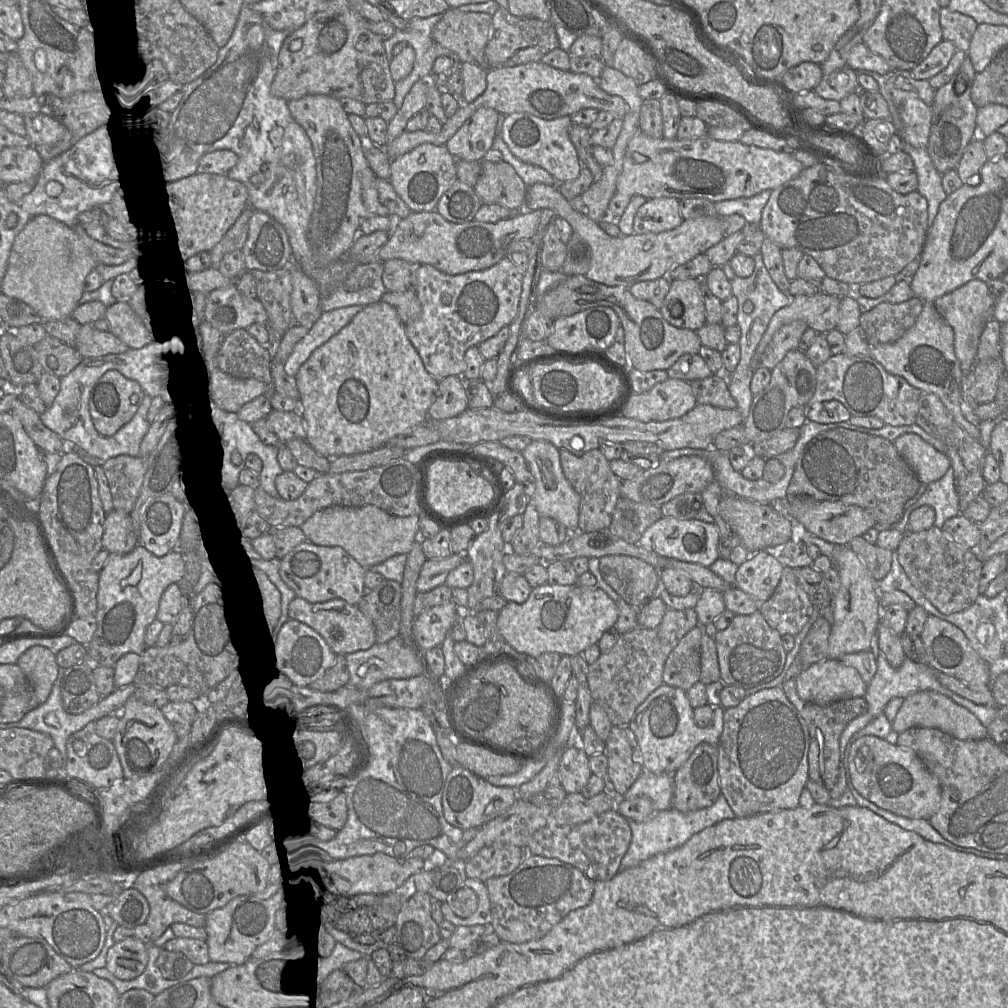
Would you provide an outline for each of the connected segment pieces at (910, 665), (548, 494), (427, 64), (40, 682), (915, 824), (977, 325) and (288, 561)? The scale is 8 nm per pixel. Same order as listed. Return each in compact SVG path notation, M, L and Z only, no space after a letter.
M881 651L877 656L876 662L877 671L870 683L867 684L866 693L864 695L864 699L868 705L867 711L850 721L850 723L846 726L840 736L840 758L842 759L842 761L844 759L845 749L850 738L856 732L864 728L878 714L882 713L888 702L893 698L904 699L913 693L924 690L930 690L943 694L953 700L958 705L968 709L981 721L981 723L985 727L987 727L996 716L996 705L979 705L952 692L938 681L936 672L941 671L934 671L929 665L919 664L909 658L905 658L901 666L894 668L888 663L887 659Z
M532 440L521 453L535 480L535 492L530 501L534 504L540 517L549 517L560 522L571 533L579 532L581 498L563 473L559 449L547 441Z
M442 14L427 18L414 17L408 21L409 27L406 30L396 29L391 38L383 41L383 47L389 61L394 57L393 47L400 42L406 42L415 52L412 71L395 84L393 102L398 108L414 83L432 75L433 64L436 58L448 56L458 61L458 56L455 53L443 48L432 38L432 31L441 18Z
M32 646L18 659L17 664L34 689L39 704L44 703L60 673L56 655L44 646Z
M849 752L846 756L846 783L848 790L851 791L852 795L854 796L855 800L857 801L857 805L860 807L866 807L876 813L877 815L883 817L887 821L894 823L901 828L913 831L917 834L919 834L921 837L923 837L926 840L929 840L931 842L934 842L936 844L942 844L949 849L964 852L964 853L970 853L982 858L987 859L995 859L995 860L1005 860L1007 855L1002 853L992 853L992 852L984 852L980 851L975 848L970 847L962 847L955 845L945 838L941 836L941 834L935 830L935 828L930 824L930 822L927 819L909 819L905 818L899 815L896 815L892 812L889 812L887 810L881 809L878 806L876 806L874 803L870 802L869 800L865 799L853 786L851 782L850 772L848 768L848 757Z
M973 279L959 288L937 298L933 304L938 313L954 331L954 350L964 373L973 372L977 360L980 336L987 321L993 317L993 307L998 294L992 287L979 279Z
M309 539L299 541L279 557L279 571L295 593L310 602L340 598L357 605L363 597L366 569L339 546L324 546Z

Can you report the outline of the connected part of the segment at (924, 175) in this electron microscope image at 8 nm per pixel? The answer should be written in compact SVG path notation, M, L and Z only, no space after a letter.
M904 143L903 150L914 162L914 171L918 177L917 192L928 202L928 226L932 226L940 204L947 198L942 186L942 175L935 168L927 148L916 148Z

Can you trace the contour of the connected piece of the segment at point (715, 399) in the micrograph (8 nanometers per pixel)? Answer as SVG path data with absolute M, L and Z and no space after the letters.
M711 374L705 379L690 381L690 386L698 404L707 404L723 409L736 409L723 376Z

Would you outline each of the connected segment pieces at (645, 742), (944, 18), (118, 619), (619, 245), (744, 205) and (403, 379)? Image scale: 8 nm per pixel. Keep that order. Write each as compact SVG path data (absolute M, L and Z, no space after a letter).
M666 684L653 691L637 708L635 715L628 725L638 758L643 771L652 774L673 774L691 756L701 743L718 745L724 726L725 709L714 707L711 723L700 728L695 723L692 708L686 691Z
M941 7L940 26L943 40L952 42L957 50L968 52L978 23L970 16Z
M138 544L127 554L110 553L98 574L97 630L87 645L88 660L93 666L114 667L127 653L143 654L145 633L156 620L161 597L170 585L182 581L185 567L179 550L156 557Z
M542 183L528 187L525 205L531 210L551 209L556 216L564 218L590 247L591 262L585 276L607 286L629 288L637 282L664 277L672 268L704 254L724 238L720 219L706 216L686 219L678 227L665 232L612 237L598 223L576 211L557 187Z
M764 190L752 197L714 202L714 207L719 215L739 214L746 219L747 223L759 225L763 208L770 194L771 190Z
M382 300L363 306L340 331L313 350L296 373L295 380L299 391L299 411L306 428L305 441L319 454L328 458L372 451L386 445L390 439L406 430L430 421L428 410L438 390L438 381L425 369L421 357L406 335L405 324L401 321L396 309Z

